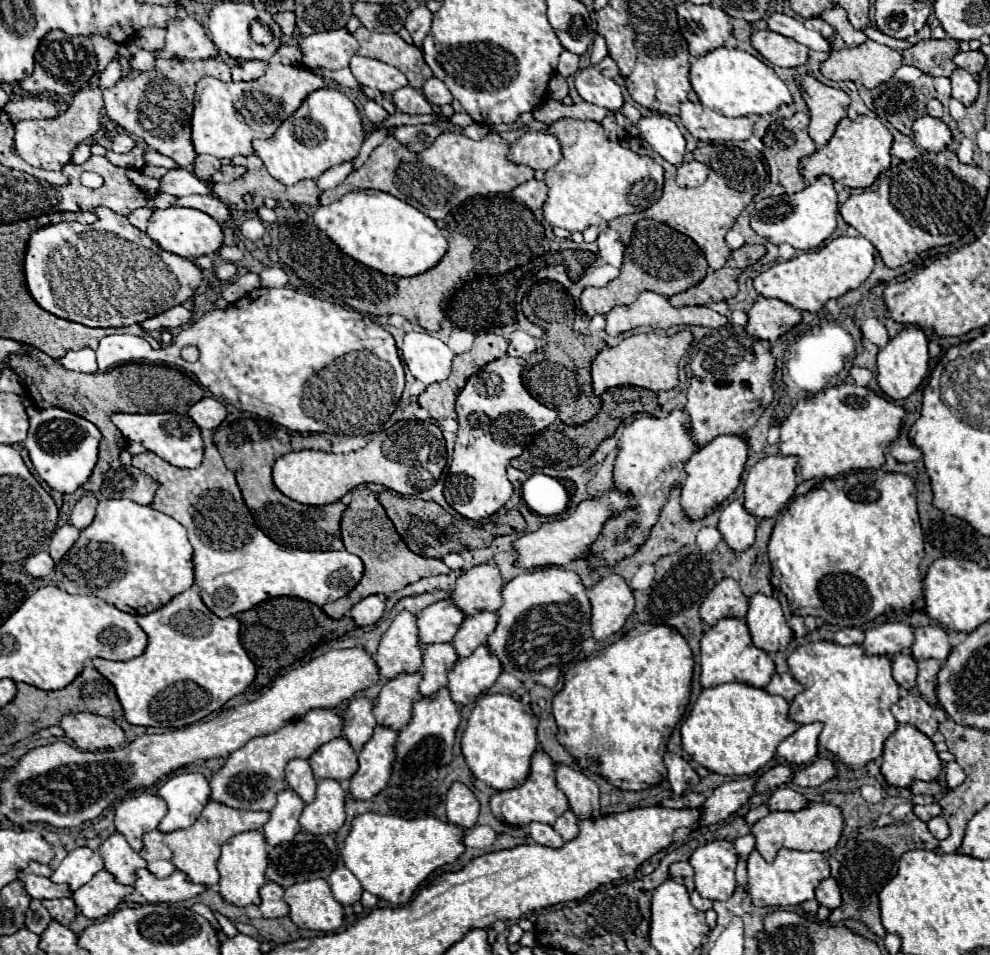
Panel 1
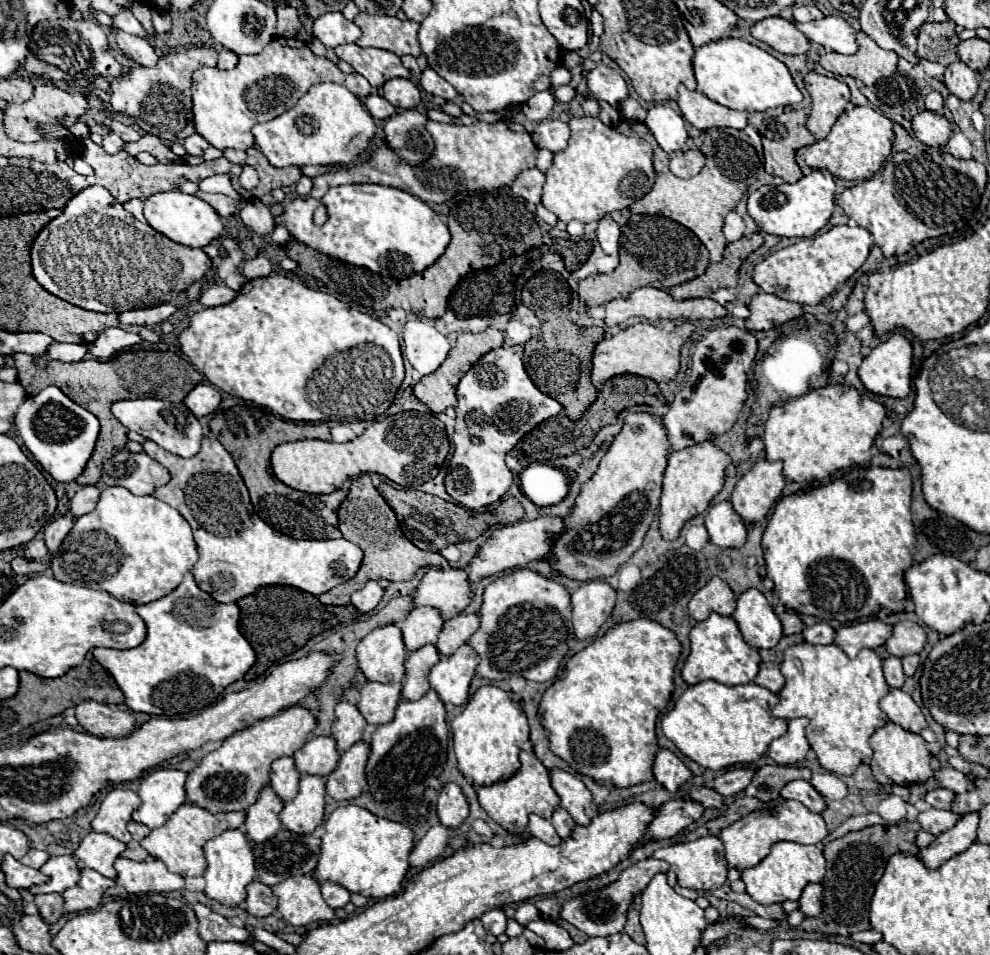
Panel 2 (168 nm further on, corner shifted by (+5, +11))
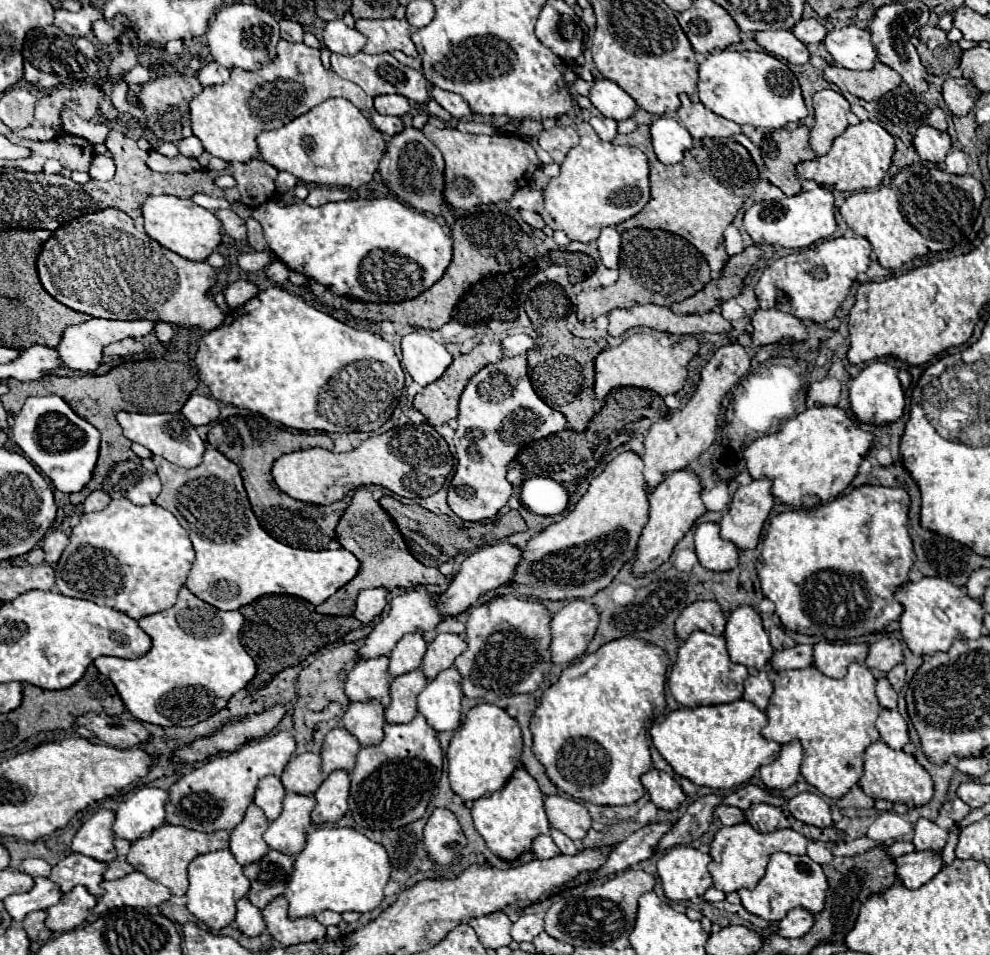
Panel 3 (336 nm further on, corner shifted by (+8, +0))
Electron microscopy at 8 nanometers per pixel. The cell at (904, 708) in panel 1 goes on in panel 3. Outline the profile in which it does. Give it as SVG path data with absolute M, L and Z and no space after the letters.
M883 708L877 722L875 722L875 726L877 726L879 734L881 734L881 740L885 740L895 750L901 750L909 742L907 722L899 714L899 710Z

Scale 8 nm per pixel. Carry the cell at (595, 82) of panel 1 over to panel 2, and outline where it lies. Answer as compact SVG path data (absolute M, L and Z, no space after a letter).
M602 63L588 71L586 83L596 99L604 99L610 105L620 105L628 97L628 83L624 81L624 77Z

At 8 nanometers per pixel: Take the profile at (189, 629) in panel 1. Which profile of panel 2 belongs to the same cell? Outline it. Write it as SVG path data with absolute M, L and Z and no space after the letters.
M186 573L170 595L138 605L136 613L148 627L148 637L142 645L126 651L92 651L96 661L112 673L132 711L172 717L204 709L230 683L242 679L256 661L254 649L238 631L238 605L214 601L196 585L192 573Z

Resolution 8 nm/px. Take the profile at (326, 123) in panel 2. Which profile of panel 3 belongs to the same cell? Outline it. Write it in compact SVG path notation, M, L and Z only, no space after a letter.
M327 98L309 112L297 116L279 130L257 136L259 156L277 170L285 170L303 182L359 188L367 184L379 168L385 152L383 134L371 120L345 98Z

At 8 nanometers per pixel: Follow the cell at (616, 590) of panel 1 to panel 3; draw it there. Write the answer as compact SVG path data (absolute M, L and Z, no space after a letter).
M571 600L551 620L553 642L551 660L555 664L569 664L587 650L599 626L597 606L587 600Z

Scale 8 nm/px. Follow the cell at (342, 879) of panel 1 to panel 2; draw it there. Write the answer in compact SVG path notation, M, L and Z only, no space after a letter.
M328 881L322 883L322 897L328 903L328 907L332 907L332 909L346 907L346 903L350 901L350 893L344 887L340 887L336 883L328 883Z

